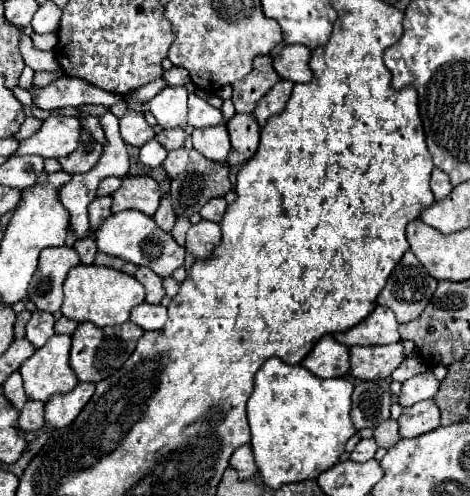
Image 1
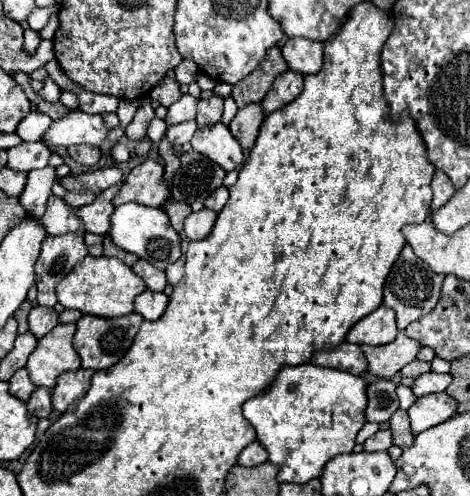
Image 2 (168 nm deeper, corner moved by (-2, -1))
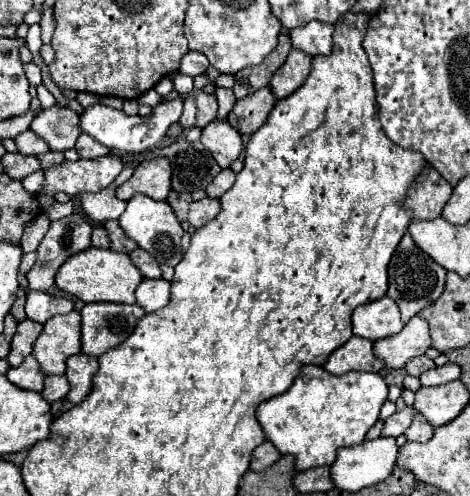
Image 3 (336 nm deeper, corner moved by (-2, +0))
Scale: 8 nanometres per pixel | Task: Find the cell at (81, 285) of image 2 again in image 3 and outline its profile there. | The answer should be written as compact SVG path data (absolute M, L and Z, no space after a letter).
M86 248L70 260L66 260L56 272L56 286L84 302L116 302L134 304L134 290L142 282L140 270L132 264L130 256L124 252L114 252L110 248Z

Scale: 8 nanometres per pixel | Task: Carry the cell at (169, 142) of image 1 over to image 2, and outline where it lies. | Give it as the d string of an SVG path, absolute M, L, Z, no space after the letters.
M186 121L180 125L170 125L166 131L166 139L170 141L172 147L182 147L184 143L188 143L194 135L194 131L198 129L196 121Z

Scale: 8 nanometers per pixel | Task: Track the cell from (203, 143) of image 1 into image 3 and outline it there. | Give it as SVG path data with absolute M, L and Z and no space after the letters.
M214 120L202 130L202 144L212 152L214 160L222 168L230 168L230 164L240 156L244 142L238 130L234 130L228 122Z

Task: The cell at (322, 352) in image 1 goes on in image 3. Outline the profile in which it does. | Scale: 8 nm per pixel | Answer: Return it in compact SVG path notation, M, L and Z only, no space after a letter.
M352 336L346 344L336 348L330 358L326 360L324 368L330 374L346 374L350 370L366 370L366 372L380 372L384 362L374 356L372 340Z

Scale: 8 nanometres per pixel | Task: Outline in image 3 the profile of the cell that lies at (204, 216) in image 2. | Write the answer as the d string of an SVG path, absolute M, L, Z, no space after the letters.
M202 198L190 204L190 214L188 214L188 222L194 228L200 228L204 224L208 224L212 218L216 218L216 214L220 212L220 200L218 198Z

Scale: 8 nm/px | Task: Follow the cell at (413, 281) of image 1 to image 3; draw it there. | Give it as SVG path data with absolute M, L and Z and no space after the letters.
M406 232L388 264L388 292L386 292L400 306L404 324L408 324L412 316L416 316L420 310L428 308L438 300L438 296L444 290L444 280L446 270L440 264L436 264L430 256L426 256L426 252L422 252Z

